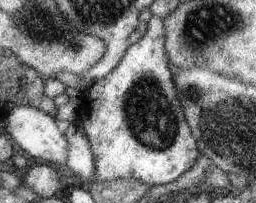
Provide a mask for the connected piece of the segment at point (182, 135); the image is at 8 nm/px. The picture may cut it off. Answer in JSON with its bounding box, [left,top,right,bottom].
[76,16,201,186]

